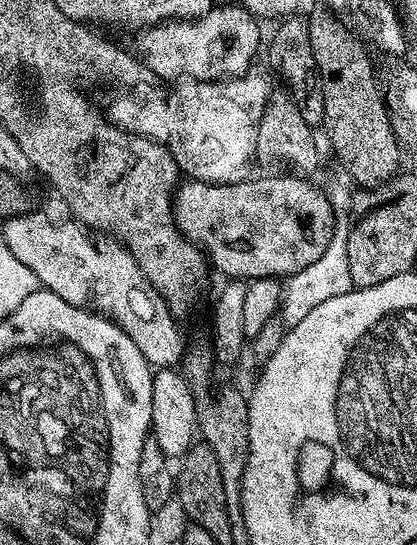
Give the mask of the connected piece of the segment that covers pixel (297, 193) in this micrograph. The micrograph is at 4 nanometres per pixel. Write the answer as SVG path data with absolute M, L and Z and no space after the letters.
M270 175L267 179L247 177L240 183L201 183L198 179L183 182L172 196L174 225L201 248L213 270L215 267L220 274L227 275L224 276L227 280L253 281L295 275L324 253L334 235L336 212L325 190L309 183L306 180L309 178L290 175Z

